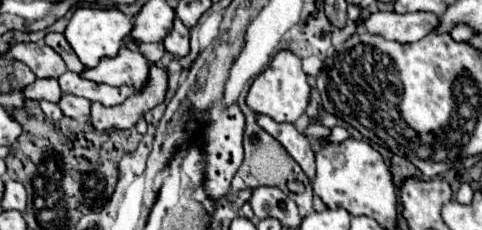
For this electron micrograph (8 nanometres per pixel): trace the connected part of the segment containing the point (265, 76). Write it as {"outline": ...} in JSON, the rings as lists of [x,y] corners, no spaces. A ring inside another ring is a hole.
{"outline":[[[280,51],[272,59],[272,63],[254,79],[254,83],[248,91],[246,103],[252,111],[268,115],[278,123],[282,123],[282,121],[292,123],[306,111],[308,95],[310,95],[310,85],[300,67],[300,59],[292,51]]]}

